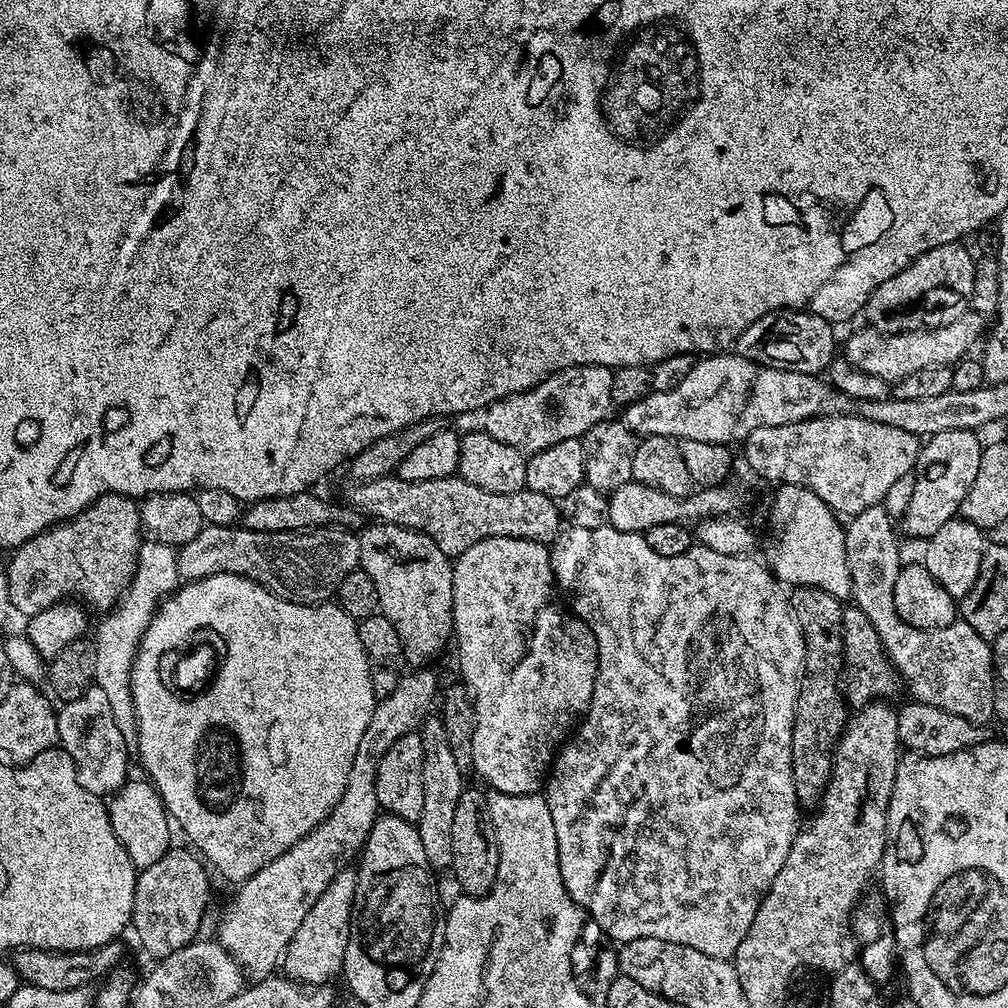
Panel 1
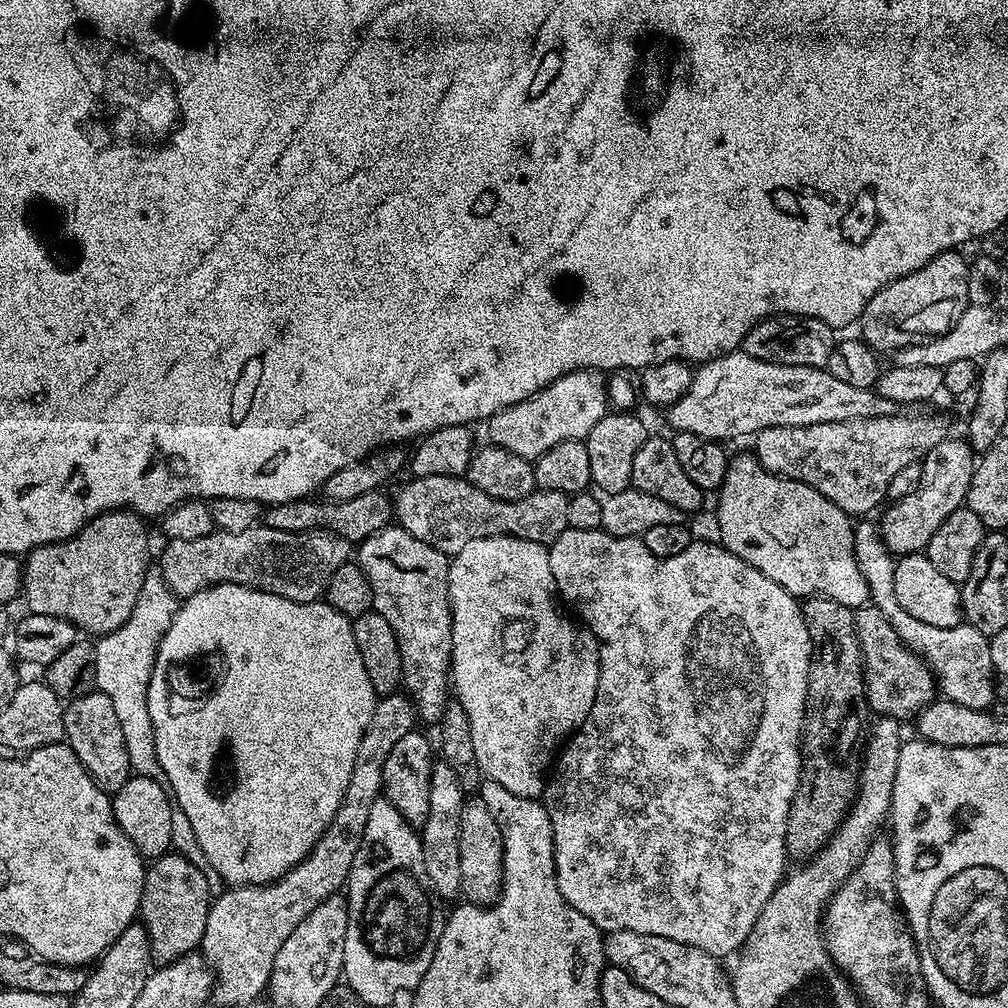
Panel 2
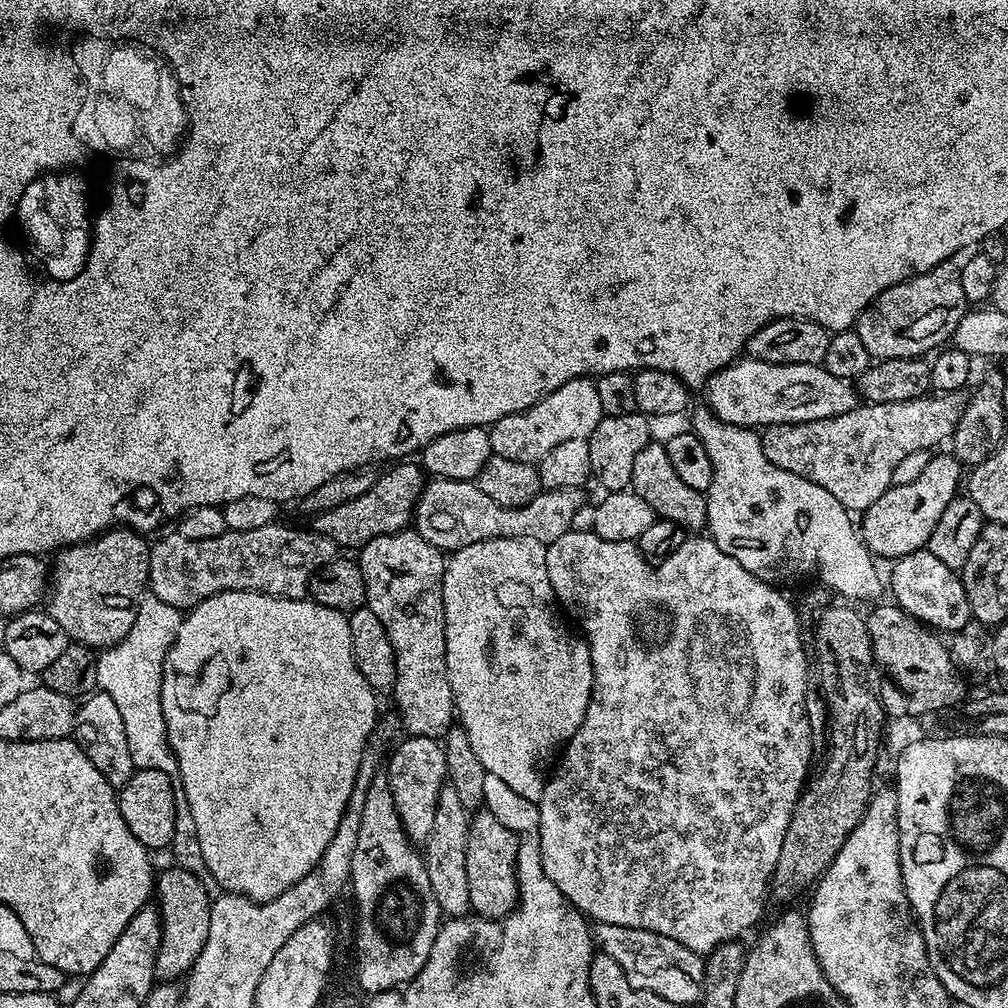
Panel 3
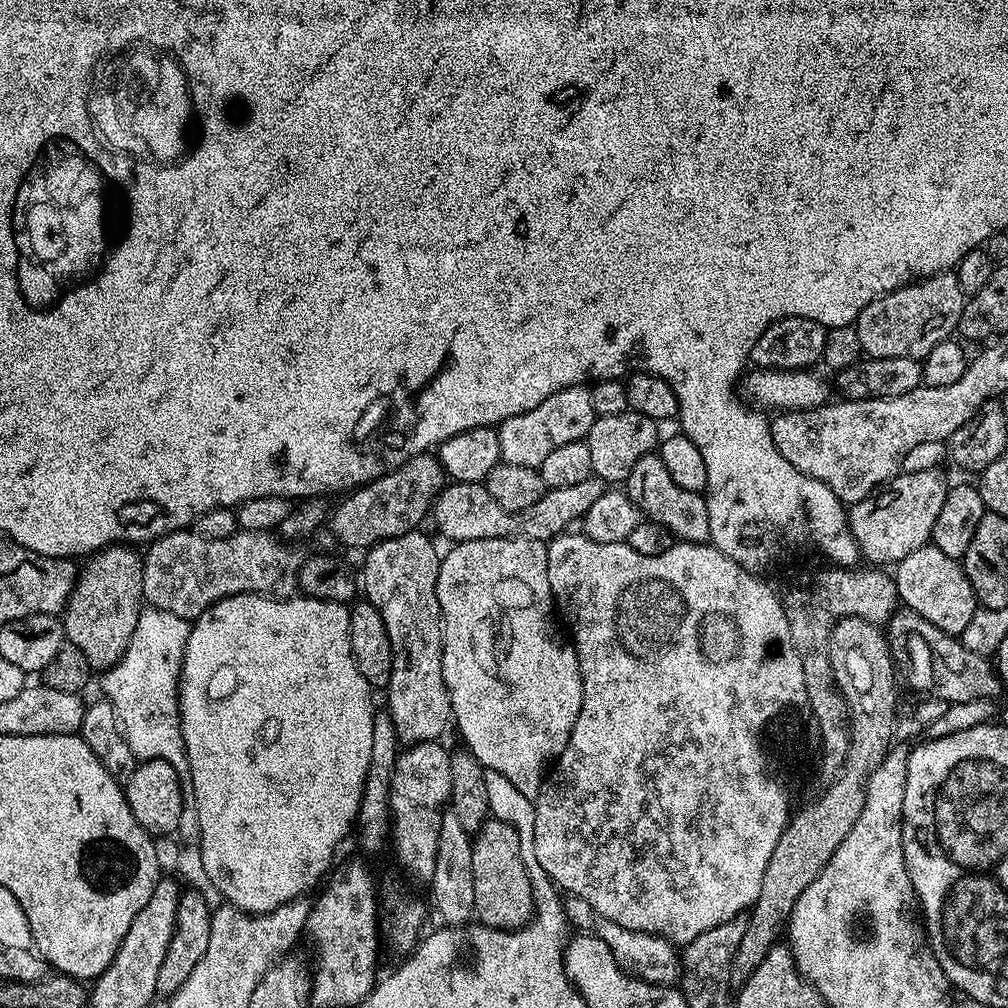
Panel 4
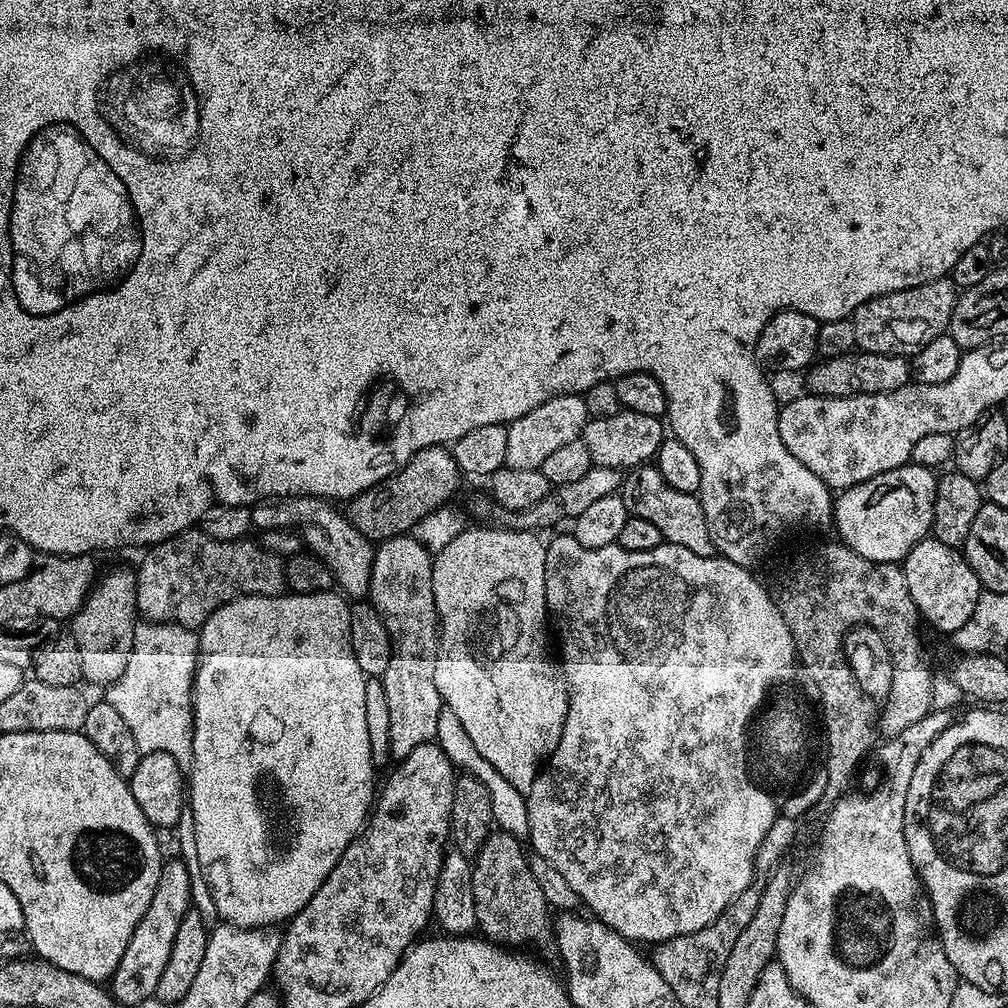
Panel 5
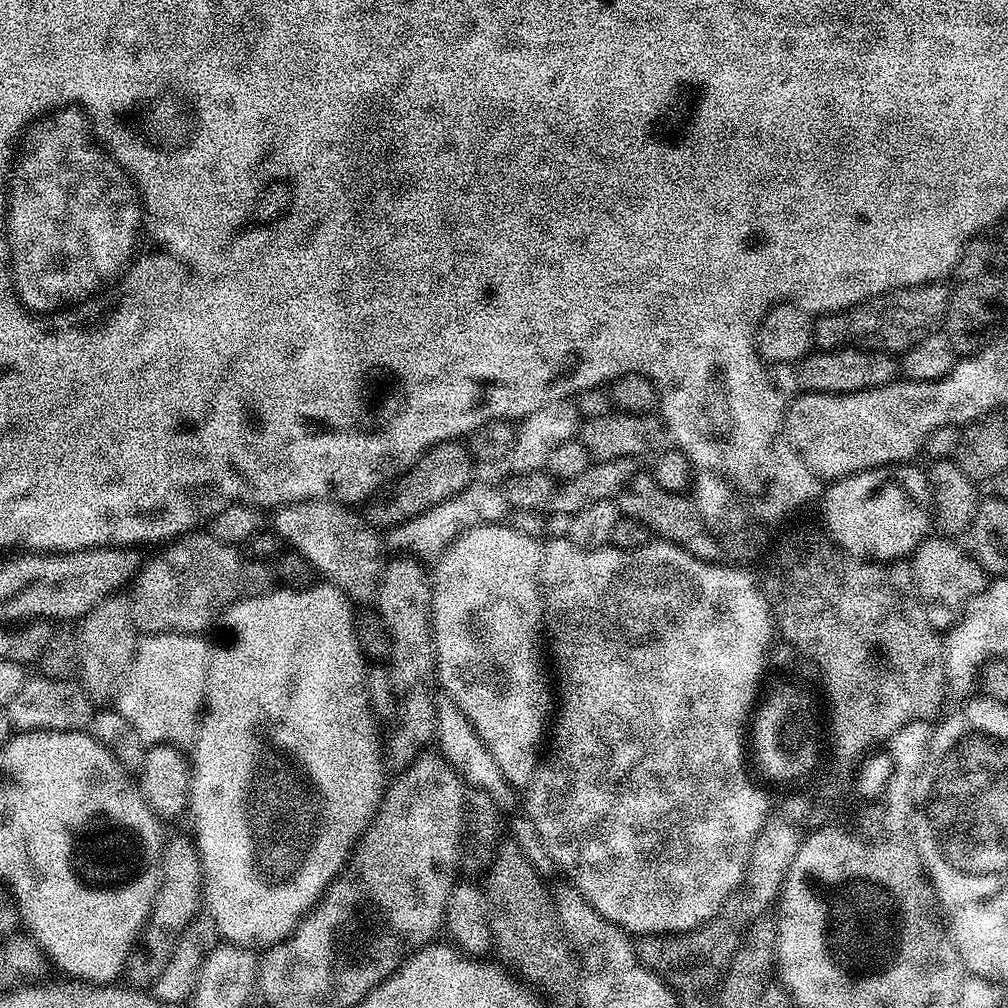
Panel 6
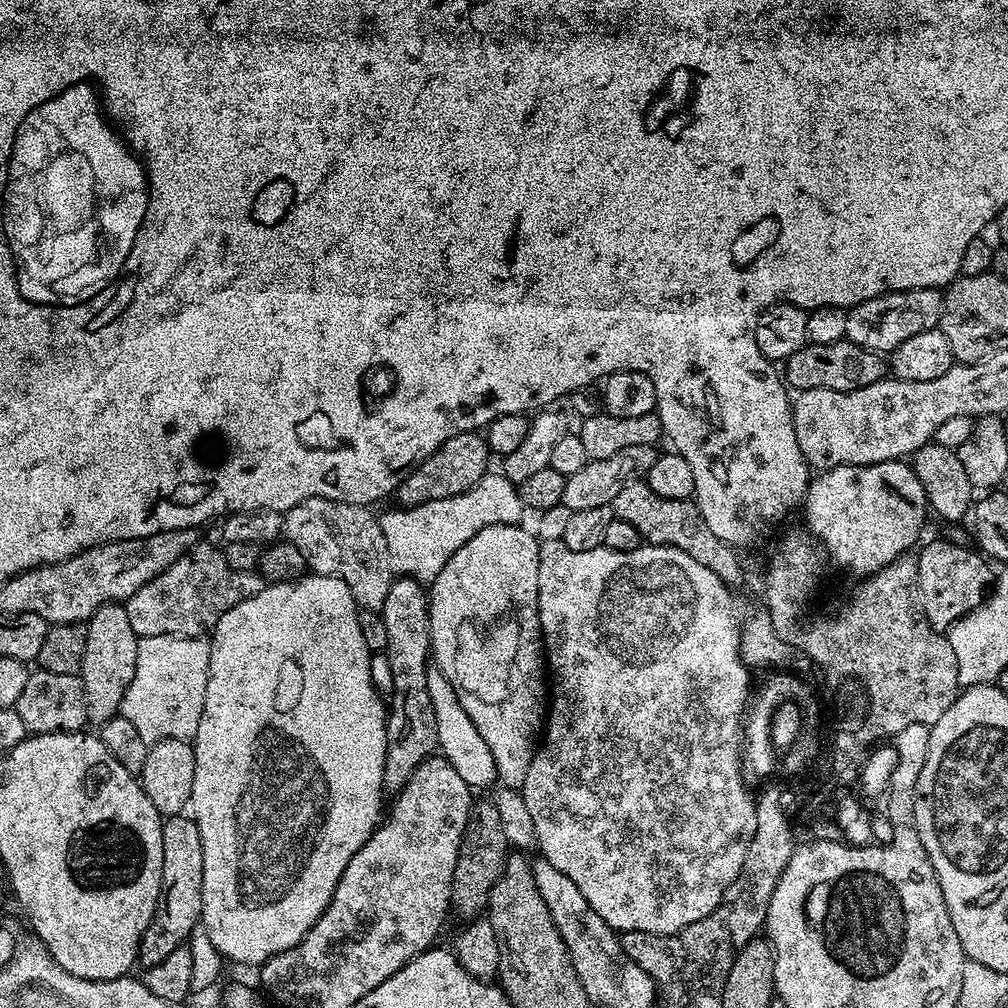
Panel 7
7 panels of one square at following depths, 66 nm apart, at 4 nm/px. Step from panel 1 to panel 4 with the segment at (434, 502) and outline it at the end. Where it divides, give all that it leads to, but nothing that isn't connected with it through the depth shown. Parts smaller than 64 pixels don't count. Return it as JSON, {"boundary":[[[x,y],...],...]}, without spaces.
{"boundary":[[[592,475],[586,482],[577,482],[574,486],[550,488],[545,491],[534,506],[526,506],[521,512],[507,512],[490,498],[483,483],[461,484],[452,482],[445,486],[431,506],[430,520],[436,523],[436,528],[448,539],[448,542],[461,540],[489,540],[502,538],[507,540],[517,536],[525,536],[528,540],[543,540],[545,542],[556,539],[566,533],[567,527],[574,518],[584,518],[586,510],[602,498],[606,491],[604,481]]]}

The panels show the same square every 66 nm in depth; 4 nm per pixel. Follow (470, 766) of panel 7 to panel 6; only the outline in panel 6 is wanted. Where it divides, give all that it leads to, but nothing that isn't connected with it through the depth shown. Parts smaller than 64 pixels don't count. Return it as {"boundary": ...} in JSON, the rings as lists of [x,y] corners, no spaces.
{"boundary":[[[441,695],[436,700],[436,735],[434,740],[437,745],[440,743],[439,755],[443,756],[445,762],[460,775],[460,779],[469,789],[479,789],[479,791],[490,794],[490,798],[494,798],[494,802],[502,810],[508,810],[515,806],[516,796],[518,796],[517,789],[508,783],[502,770],[498,770],[498,762],[494,762],[494,758],[490,758],[490,750],[486,750],[482,738],[478,738],[470,718],[466,718],[466,714],[462,714],[460,707],[446,695]]]}

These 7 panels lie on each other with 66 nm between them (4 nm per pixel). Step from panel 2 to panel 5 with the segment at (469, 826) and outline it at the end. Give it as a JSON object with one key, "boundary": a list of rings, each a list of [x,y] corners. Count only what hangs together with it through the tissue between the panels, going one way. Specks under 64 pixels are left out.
{"boundary":[[[494,830],[476,853],[472,866],[479,931],[501,946],[544,944],[554,936],[554,916],[546,902],[546,894],[542,894],[534,874],[530,874],[528,856],[520,844],[523,844],[521,837]]]}

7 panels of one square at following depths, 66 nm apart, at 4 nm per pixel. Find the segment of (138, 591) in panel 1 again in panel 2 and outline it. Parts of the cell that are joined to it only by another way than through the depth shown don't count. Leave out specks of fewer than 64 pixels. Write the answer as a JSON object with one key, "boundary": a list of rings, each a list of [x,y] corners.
{"boundary":[[[149,574],[144,578],[144,585],[138,594],[138,600],[134,602],[134,608],[130,610],[130,618],[126,618],[126,622],[118,630],[99,637],[95,641],[96,688],[102,694],[106,694],[106,698],[110,698],[111,704],[114,705],[114,710],[118,713],[118,722],[122,725],[122,738],[126,738],[126,754],[130,754],[130,766],[133,773],[141,776],[159,777],[161,775],[160,763],[156,760],[156,751],[152,741],[148,687],[160,639],[166,634],[172,617],[176,615],[177,607],[178,597],[166,586],[164,577],[159,574]]]}

